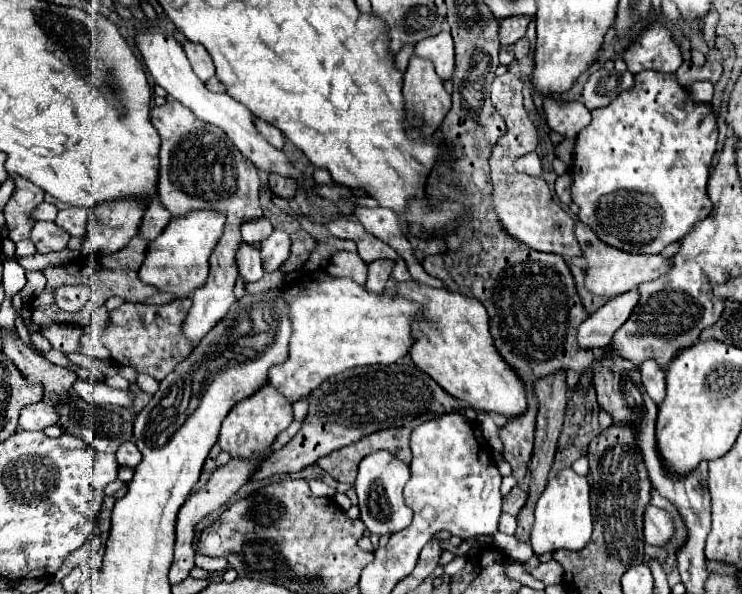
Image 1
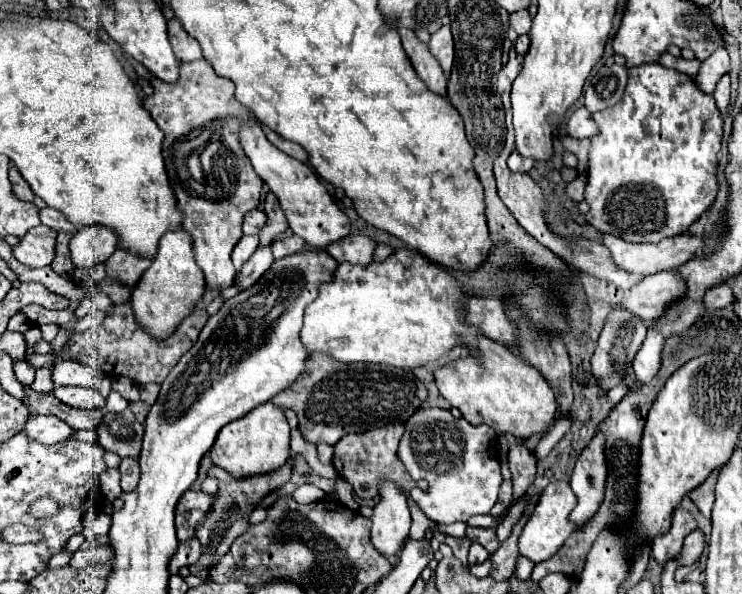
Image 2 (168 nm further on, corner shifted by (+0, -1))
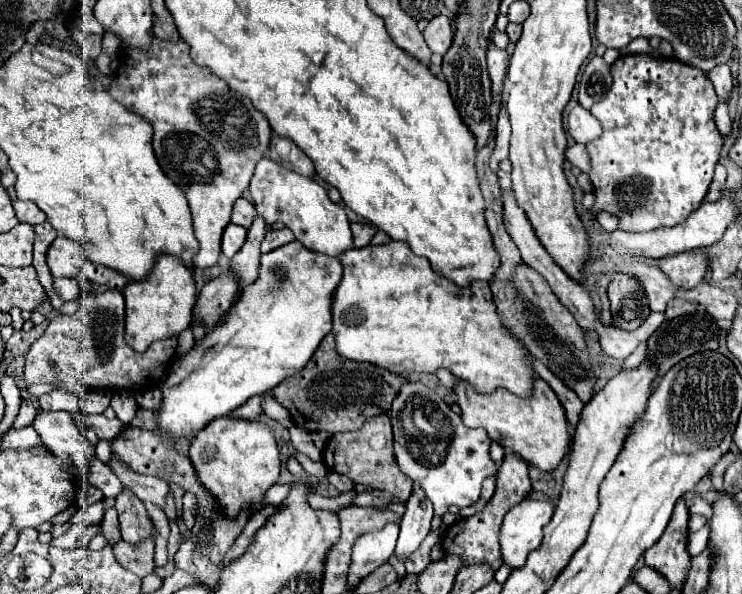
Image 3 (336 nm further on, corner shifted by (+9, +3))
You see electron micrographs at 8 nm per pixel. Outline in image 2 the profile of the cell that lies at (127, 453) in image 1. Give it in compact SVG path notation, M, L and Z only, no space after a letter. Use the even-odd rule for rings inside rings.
M124 457L118 469L120 469L120 475L122 475L122 481L120 481L122 493L134 491L134 487L138 485L138 479L140 479L138 461L136 461L136 459L130 459L130 457Z

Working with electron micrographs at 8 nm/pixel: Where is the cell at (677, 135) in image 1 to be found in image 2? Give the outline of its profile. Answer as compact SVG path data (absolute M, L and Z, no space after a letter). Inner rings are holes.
M646 63L646 65L630 67L628 69L628 85L626 85L622 99L616 105L594 113L594 121L600 127L600 135L590 139L592 143L590 143L590 159L588 159L588 185L586 185L586 193L584 193L586 203L590 205L590 211L586 213L586 221L590 225L594 225L602 233L610 233L610 235L616 235L616 237L632 241L632 243L658 243L666 237L686 233L688 227L696 219L700 219L700 215L704 211L710 209L710 205L714 203L716 193L718 193L716 169L718 169L718 153L720 153L720 147L722 147L724 121L722 121L720 111L714 103L714 97L708 95L708 93L702 93L692 77L688 77L688 75L676 71L676 69L666 69L660 63Z

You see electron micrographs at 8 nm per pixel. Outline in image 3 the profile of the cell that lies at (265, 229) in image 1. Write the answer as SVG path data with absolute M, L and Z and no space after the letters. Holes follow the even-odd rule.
M241 197L241 199L237 199L235 205L233 205L233 217L231 217L231 223L249 229L255 215L257 215L257 211L255 211L253 203L247 201L245 197Z

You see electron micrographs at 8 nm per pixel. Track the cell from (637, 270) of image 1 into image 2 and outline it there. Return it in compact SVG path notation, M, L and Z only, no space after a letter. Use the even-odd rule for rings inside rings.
M682 233L682 235L674 235L670 239L662 239L662 243L630 243L630 241L618 239L614 235L604 235L604 245L610 249L610 253L614 255L614 261L622 269L626 269L630 273L654 275L664 269L666 271L678 269L680 265L690 261L696 253L700 253L704 249L704 237L692 237L688 233Z

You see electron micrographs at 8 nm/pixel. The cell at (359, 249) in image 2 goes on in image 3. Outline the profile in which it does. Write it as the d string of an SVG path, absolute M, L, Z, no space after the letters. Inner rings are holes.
M351 223L351 231L353 231L353 243L355 247L365 247L371 243L371 237L375 235L375 227L367 225L367 223Z

